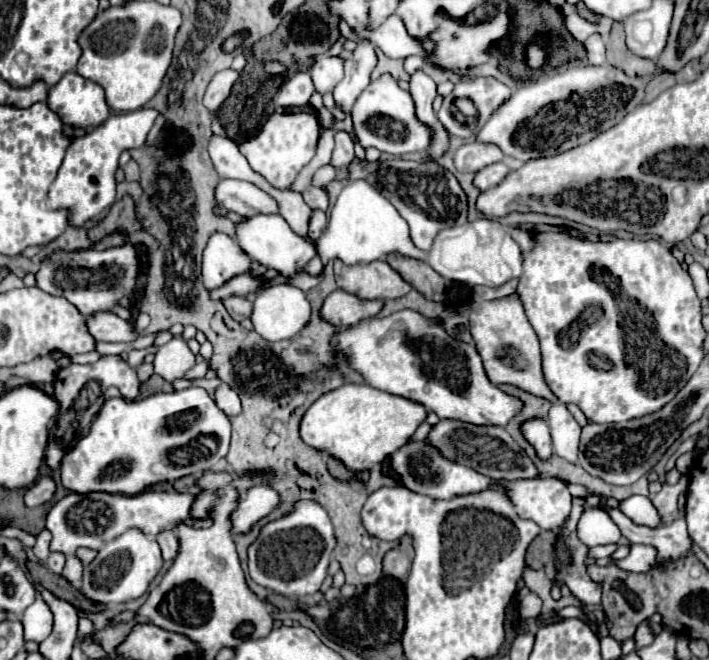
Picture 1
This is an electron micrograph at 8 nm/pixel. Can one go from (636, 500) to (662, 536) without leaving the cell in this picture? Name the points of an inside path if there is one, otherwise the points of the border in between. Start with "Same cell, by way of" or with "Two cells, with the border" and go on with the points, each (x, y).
Two cells, with the border (619, 509), (625, 515), (627, 515), (627, 517), (631, 519), (633, 523), (639, 524), (640, 526), (657, 528), (663, 525)

